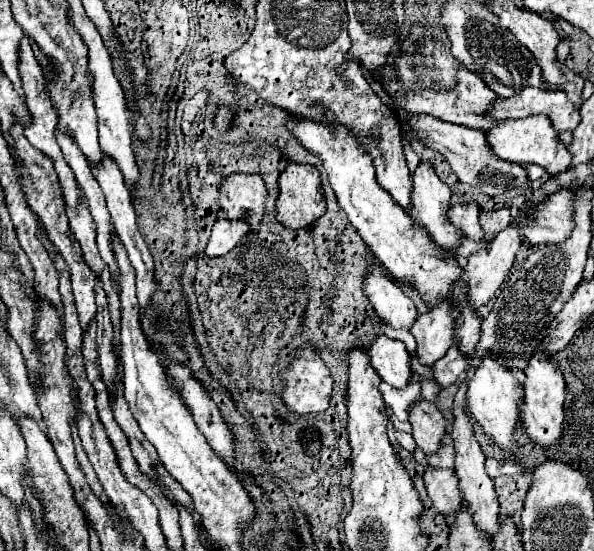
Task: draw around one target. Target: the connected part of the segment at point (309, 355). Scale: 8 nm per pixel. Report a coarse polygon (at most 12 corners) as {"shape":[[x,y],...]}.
{"shape":[[311,346],[281,372],[283,400],[305,416],[329,406],[333,376]]}

